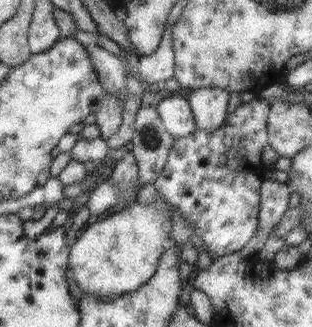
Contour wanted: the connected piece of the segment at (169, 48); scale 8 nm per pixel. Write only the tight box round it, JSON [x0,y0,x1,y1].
[138,24,175,84]

